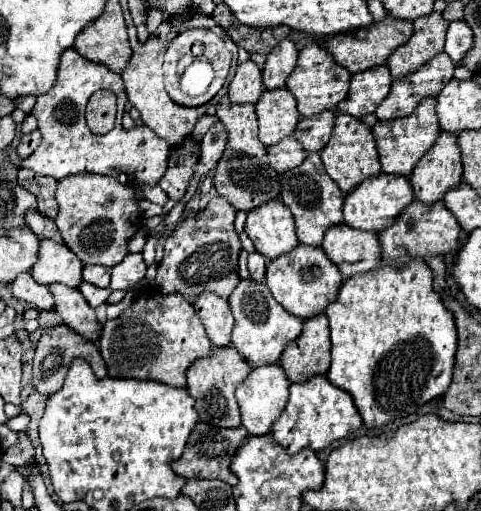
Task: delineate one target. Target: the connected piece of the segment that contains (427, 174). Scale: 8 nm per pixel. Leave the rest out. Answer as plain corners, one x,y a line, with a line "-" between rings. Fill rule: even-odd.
439,133
435,147
431,147
415,165
409,183
415,197
427,205
441,201
445,191
461,183
461,153
451,133

